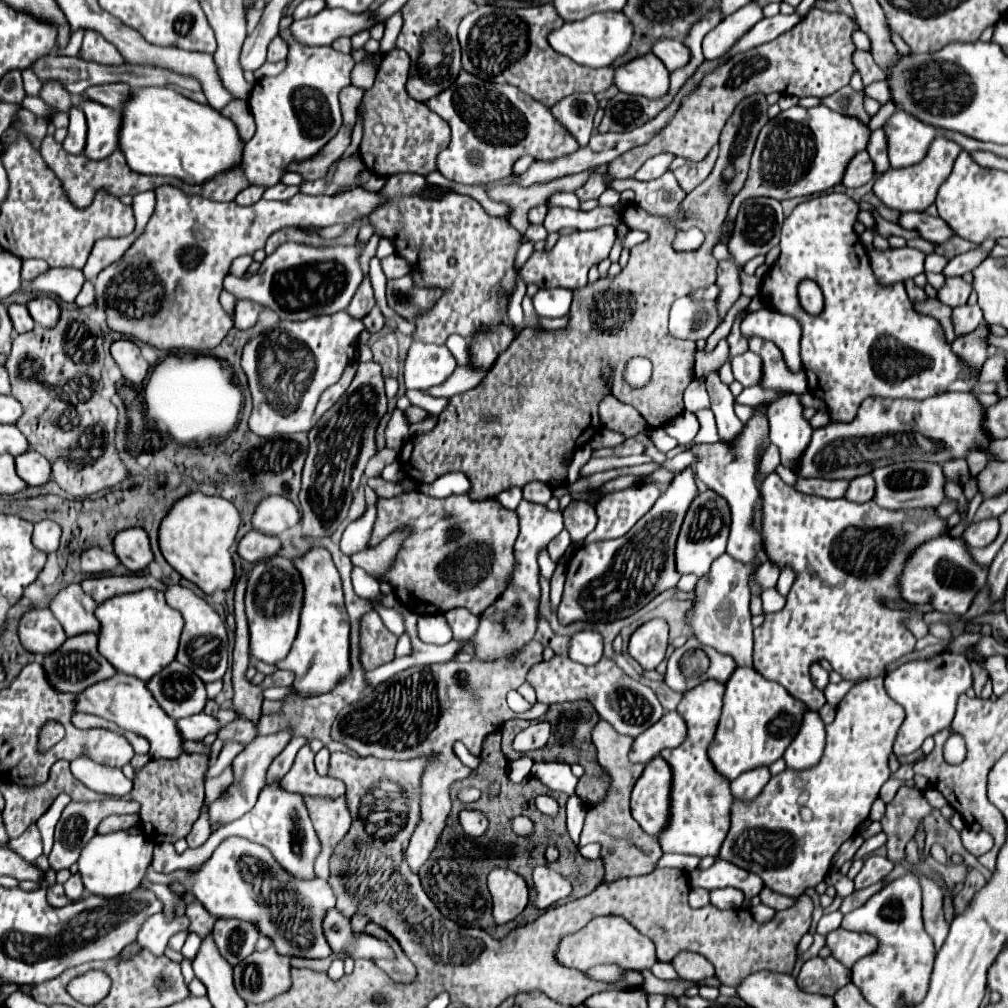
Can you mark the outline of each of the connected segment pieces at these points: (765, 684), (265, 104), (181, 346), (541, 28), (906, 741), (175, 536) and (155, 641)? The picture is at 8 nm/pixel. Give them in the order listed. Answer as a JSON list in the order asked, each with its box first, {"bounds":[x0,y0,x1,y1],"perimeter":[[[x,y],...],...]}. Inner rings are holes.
[{"bounds":[708,668,806,780],"perimeter":[[[754,668],[734,670],[730,682],[726,684],[724,710],[718,730],[708,748],[708,758],[716,772],[728,780],[734,780],[742,772],[758,766],[770,766],[782,758],[784,750],[800,730],[804,708],[806,706],[792,698],[784,686],[766,680]]]},{"bounds":[242,30,354,186],"perimeter":[[[282,30],[280,38],[288,44],[286,68],[272,78],[262,78],[248,100],[256,120],[256,134],[244,146],[242,166],[252,184],[274,186],[286,174],[286,166],[294,160],[312,158],[342,126],[338,94],[350,84],[354,60],[332,46],[306,46],[292,38],[290,30]]]},{"bounds":[96,186,386,352],"perimeter":[[[158,186],[156,194],[156,210],[144,230],[144,234],[126,250],[126,254],[104,268],[96,278],[96,304],[106,308],[108,326],[124,336],[134,336],[146,344],[152,344],[160,350],[194,350],[206,352],[216,348],[228,330],[232,328],[232,318],[224,312],[218,302],[222,292],[222,280],[230,270],[234,258],[244,254],[254,254],[264,248],[268,236],[286,226],[318,226],[328,228],[334,224],[352,224],[356,218],[370,216],[386,198],[382,194],[366,192],[364,188],[356,188],[344,192],[340,196],[308,196],[298,192],[294,198],[286,202],[268,202],[260,200],[252,206],[238,206],[236,202],[214,202],[202,198],[198,194],[190,196],[174,186]]]},{"bounds":[458,4,614,108],"perimeter":[[[552,4],[520,10],[482,6],[470,12],[458,28],[458,40],[462,46],[462,68],[470,74],[490,78],[492,82],[512,84],[532,98],[544,102],[544,106],[548,108],[574,92],[598,94],[608,90],[614,78],[612,66],[578,66],[576,62],[570,62],[570,58],[562,58],[562,54],[550,48],[546,38],[562,24],[564,20],[558,16]]]},{"bounds":[884,652,972,756],"perimeter":[[[942,652],[932,660],[920,662],[906,662],[898,670],[890,672],[884,680],[884,688],[888,696],[898,702],[906,710],[906,718],[898,730],[894,742],[894,754],[904,756],[916,752],[928,736],[950,726],[956,710],[958,696],[972,686],[972,670],[970,660],[966,656]]]},{"bounds":[158,492,240,594],"perimeter":[[[192,492],[180,498],[164,516],[158,530],[160,552],[178,574],[194,582],[204,594],[228,590],[234,582],[234,564],[230,548],[234,544],[238,526],[240,514],[232,502],[218,496]]]},{"bounds":[96,590,182,682],"perimeter":[[[140,590],[134,594],[114,596],[96,608],[96,618],[100,622],[98,632],[98,652],[122,674],[136,676],[146,682],[168,666],[178,652],[178,638],[182,632],[182,616],[166,606],[164,592],[160,590]]]}]

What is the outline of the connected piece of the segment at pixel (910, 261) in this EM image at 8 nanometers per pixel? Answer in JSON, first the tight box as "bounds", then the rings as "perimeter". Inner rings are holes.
{"bounds":[870,248,926,284],"perimeter":[[[890,248],[886,252],[872,250],[870,264],[880,284],[894,284],[914,278],[916,274],[924,272],[924,258],[926,254],[916,248]]]}

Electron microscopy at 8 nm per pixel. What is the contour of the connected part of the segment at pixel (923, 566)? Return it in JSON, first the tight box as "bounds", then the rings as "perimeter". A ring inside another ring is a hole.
{"bounds":[898,536,988,614],"perimeter":[[[940,536],[920,544],[908,554],[908,560],[904,562],[898,580],[898,590],[900,596],[906,598],[908,602],[918,602],[918,604],[928,602],[934,604],[936,610],[940,612],[964,614],[972,604],[976,592],[986,586],[986,576],[988,572],[970,558],[966,542],[962,538],[954,540],[948,536]]]}

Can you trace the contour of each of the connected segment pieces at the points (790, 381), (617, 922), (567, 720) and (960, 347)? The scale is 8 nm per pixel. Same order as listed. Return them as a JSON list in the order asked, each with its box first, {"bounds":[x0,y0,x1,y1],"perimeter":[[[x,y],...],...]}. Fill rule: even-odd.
[{"bounds":[748,336,808,390],"perimeter":[[[750,336],[748,344],[750,344],[752,352],[762,356],[762,362],[764,362],[764,380],[762,380],[762,384],[766,388],[808,390],[806,374],[804,372],[790,374],[790,370],[786,370],[782,352],[778,350],[778,346],[774,346],[774,342],[768,342],[768,340],[758,338],[758,336]]]},{"bounds":[554,916,656,972],"perimeter":[[[598,916],[592,922],[588,922],[582,930],[562,936],[554,960],[566,968],[576,968],[582,972],[598,964],[620,964],[628,970],[644,970],[656,964],[656,952],[654,942],[648,936],[640,934],[622,916]]]},{"bounds":[530,702,610,802],"perimeter":[[[564,702],[554,704],[546,712],[546,720],[552,724],[552,734],[544,750],[534,750],[530,756],[536,762],[564,762],[564,764],[580,764],[584,768],[584,778],[588,780],[588,794],[582,794],[584,802],[600,802],[606,796],[606,786],[610,784],[610,778],[602,774],[602,768],[596,762],[596,750],[590,742],[590,730],[598,722],[598,714],[594,714],[594,708],[588,702]],[[584,704],[584,706],[578,706]]]},{"bounds":[952,326,988,374],"perimeter":[[[978,326],[972,334],[966,334],[962,338],[956,338],[952,342],[952,352],[968,366],[970,372],[974,374],[980,374],[982,370],[982,364],[986,362],[988,354],[986,354],[986,342],[984,342],[984,336],[988,334],[986,326]]]}]

